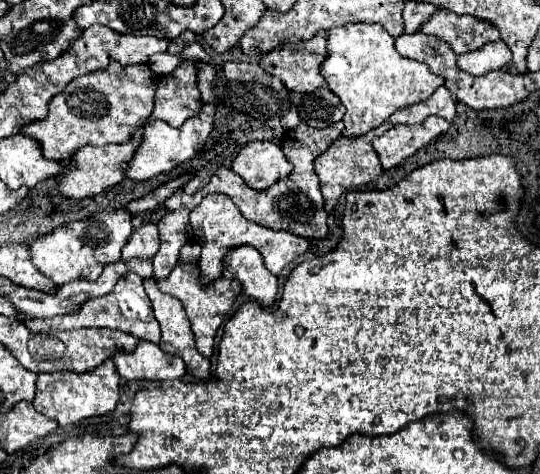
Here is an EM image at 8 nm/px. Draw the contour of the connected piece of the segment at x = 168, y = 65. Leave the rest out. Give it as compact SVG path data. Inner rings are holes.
M158 53L158 55L150 57L148 65L150 65L150 69L154 69L154 73L168 75L168 73L172 73L180 65L180 57L174 57L170 53Z

